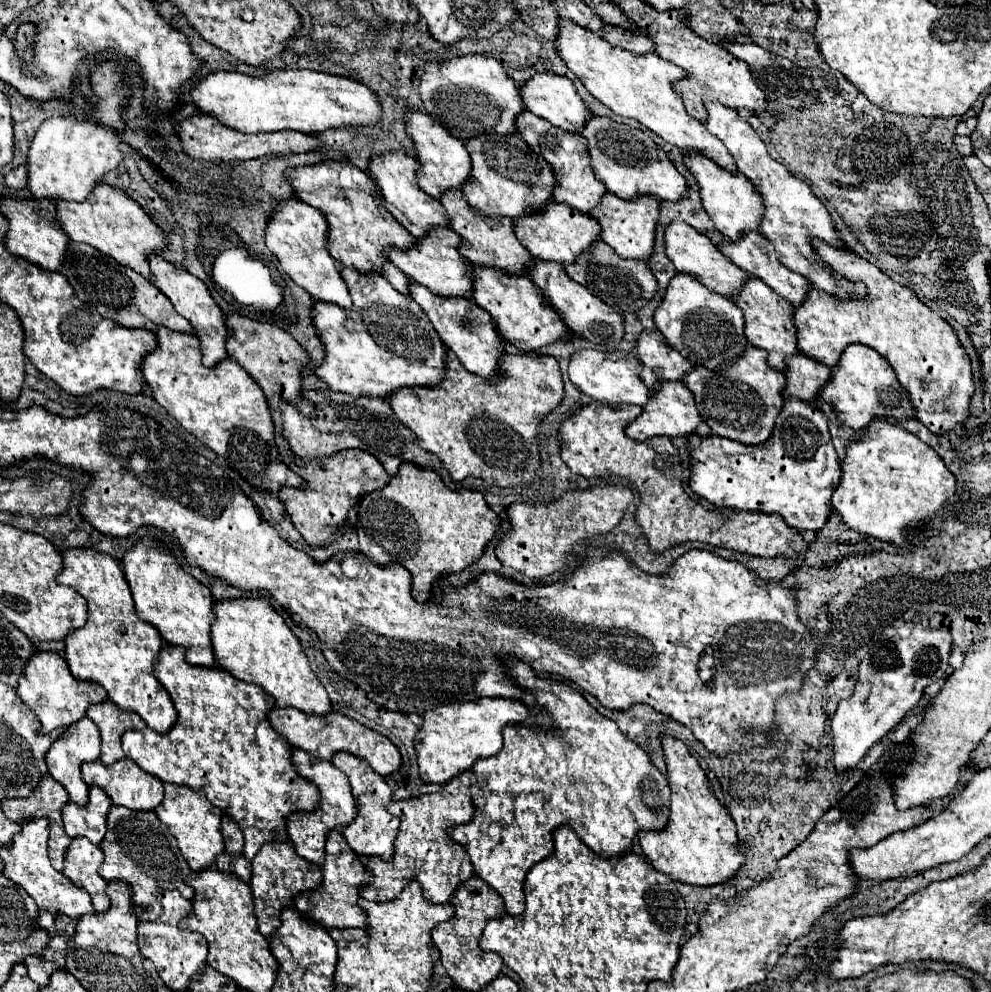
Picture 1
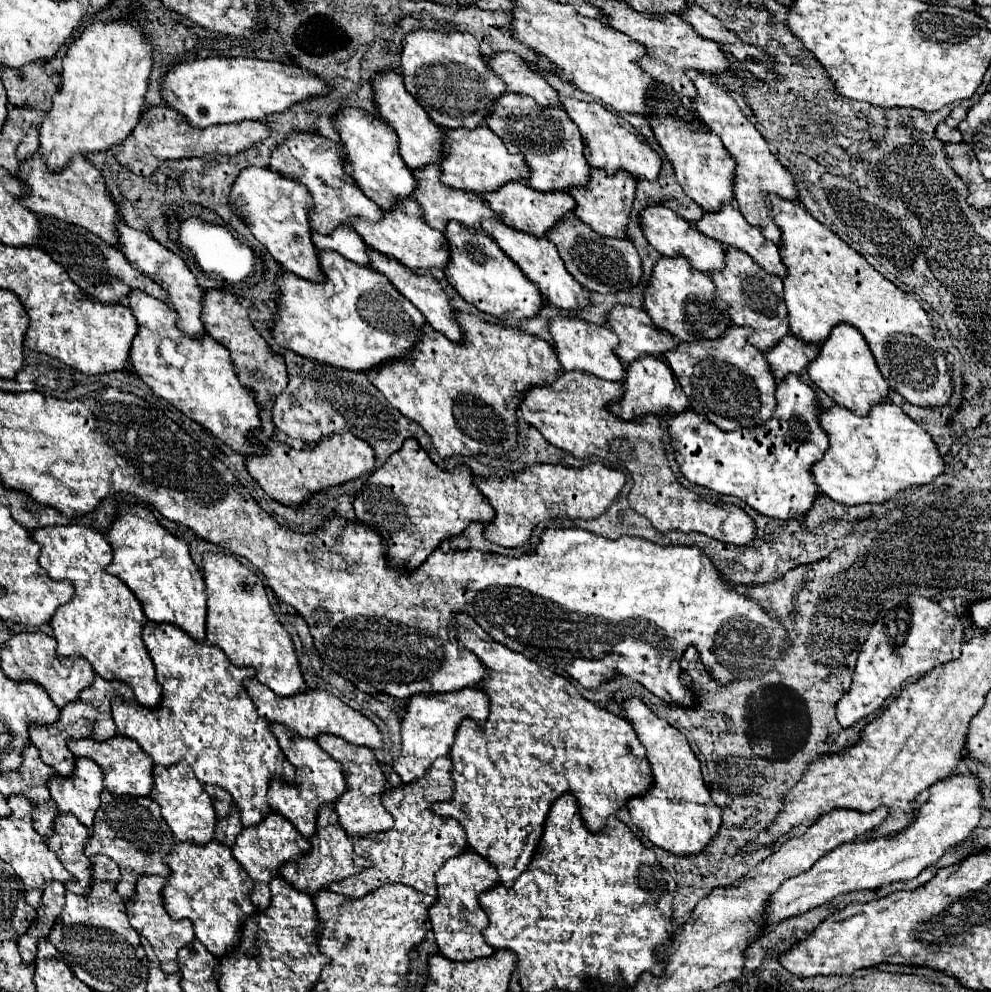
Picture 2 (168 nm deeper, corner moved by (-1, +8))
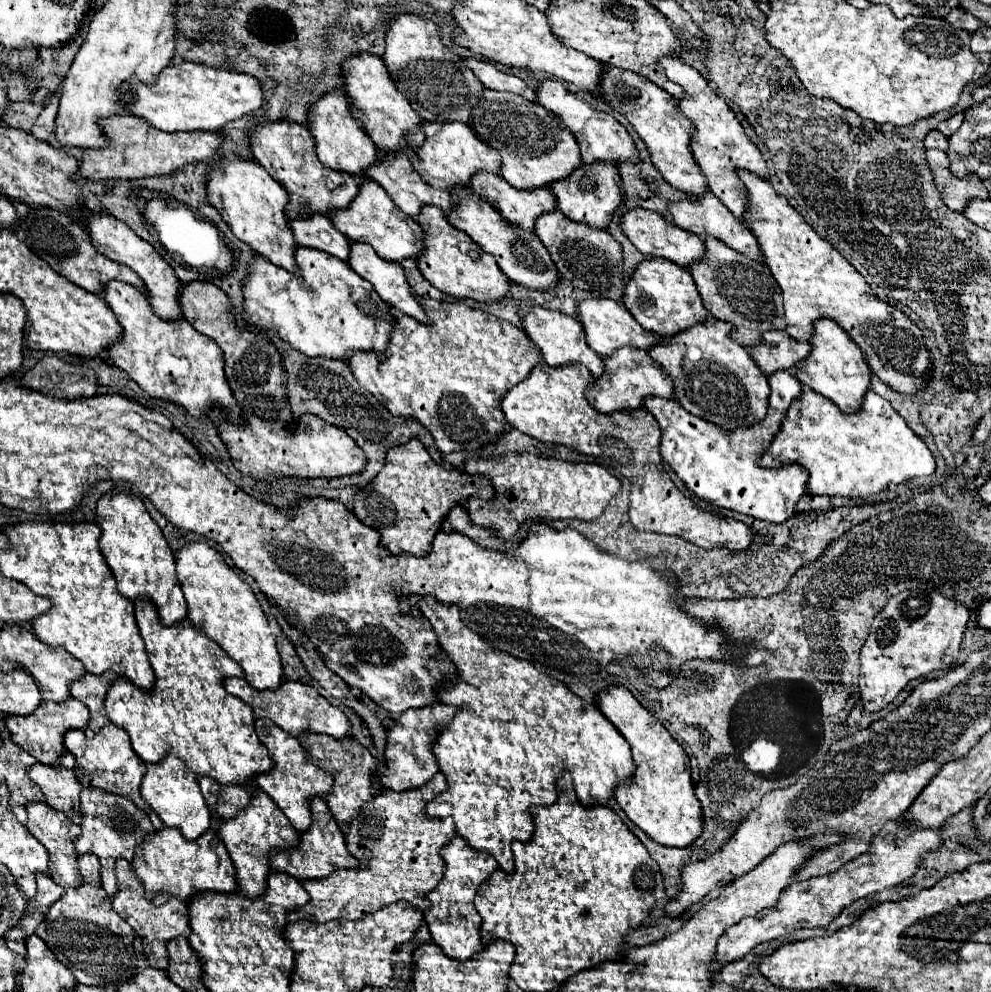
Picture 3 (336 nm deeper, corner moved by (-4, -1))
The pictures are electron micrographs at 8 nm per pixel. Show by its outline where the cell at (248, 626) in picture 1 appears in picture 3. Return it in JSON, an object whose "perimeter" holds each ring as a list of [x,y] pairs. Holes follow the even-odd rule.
{"perimeter":[[[189,543],[175,553],[177,577],[185,593],[189,607],[189,619],[211,641],[215,641],[239,667],[245,671],[245,679],[259,691],[277,691],[283,681],[283,663],[275,645],[275,637],[269,627],[269,619],[263,613],[253,589],[243,581],[233,567],[207,543]]]}

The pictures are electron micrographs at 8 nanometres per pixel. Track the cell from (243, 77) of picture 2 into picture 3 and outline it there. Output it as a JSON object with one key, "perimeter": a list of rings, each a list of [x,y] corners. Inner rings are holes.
{"perimeter":[[[181,63],[181,65],[165,67],[153,85],[145,85],[137,79],[129,79],[125,83],[125,89],[131,89],[133,93],[137,93],[137,99],[133,97],[133,103],[127,111],[133,115],[141,115],[153,127],[169,133],[171,131],[217,131],[227,123],[237,121],[243,115],[255,113],[257,109],[263,107],[263,85],[259,79],[255,79],[253,75],[233,73],[233,71],[215,69],[215,67],[197,65],[197,63]]]}

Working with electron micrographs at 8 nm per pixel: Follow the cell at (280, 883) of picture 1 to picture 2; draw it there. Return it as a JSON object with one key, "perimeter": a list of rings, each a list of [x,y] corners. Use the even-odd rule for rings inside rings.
{"perimeter":[[[270,814],[266,822],[260,822],[258,826],[248,826],[242,828],[242,834],[238,834],[238,842],[232,846],[232,856],[242,864],[242,868],[250,874],[254,880],[252,888],[252,902],[258,910],[264,910],[270,902],[270,890],[268,882],[272,876],[278,876],[280,866],[292,858],[298,858],[310,850],[310,842],[294,828],[290,820],[286,820],[280,814]]]}

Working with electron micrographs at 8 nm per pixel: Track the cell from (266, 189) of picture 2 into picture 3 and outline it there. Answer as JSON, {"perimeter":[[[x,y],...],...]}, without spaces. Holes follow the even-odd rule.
{"perimeter":[[[237,157],[221,161],[221,165],[213,167],[207,175],[207,195],[209,203],[217,207],[237,239],[245,241],[257,255],[269,259],[273,265],[291,271],[295,277],[299,275],[299,265],[295,261],[297,243],[289,227],[289,217],[285,215],[289,193],[257,161],[243,161]]]}

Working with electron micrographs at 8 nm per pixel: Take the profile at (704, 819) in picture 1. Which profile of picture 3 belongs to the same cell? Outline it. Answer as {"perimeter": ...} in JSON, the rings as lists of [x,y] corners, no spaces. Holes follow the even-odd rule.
{"perimeter":[[[609,687],[597,697],[599,711],[629,741],[635,763],[635,777],[625,787],[617,787],[615,799],[625,815],[643,829],[655,843],[663,847],[689,847],[701,837],[705,827],[703,809],[695,797],[691,767],[685,749],[669,735],[669,731],[629,693],[625,687]]]}

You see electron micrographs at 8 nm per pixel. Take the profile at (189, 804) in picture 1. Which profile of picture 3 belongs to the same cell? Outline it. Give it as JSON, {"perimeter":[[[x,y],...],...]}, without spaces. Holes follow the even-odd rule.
{"perimeter":[[[169,755],[165,763],[147,765],[147,773],[141,783],[141,795],[157,811],[165,827],[179,829],[187,841],[195,841],[201,833],[211,829],[213,817],[199,791],[197,777],[193,775],[193,771],[189,771],[189,767],[185,767],[185,763],[181,763],[181,759],[177,759],[177,755]]]}

